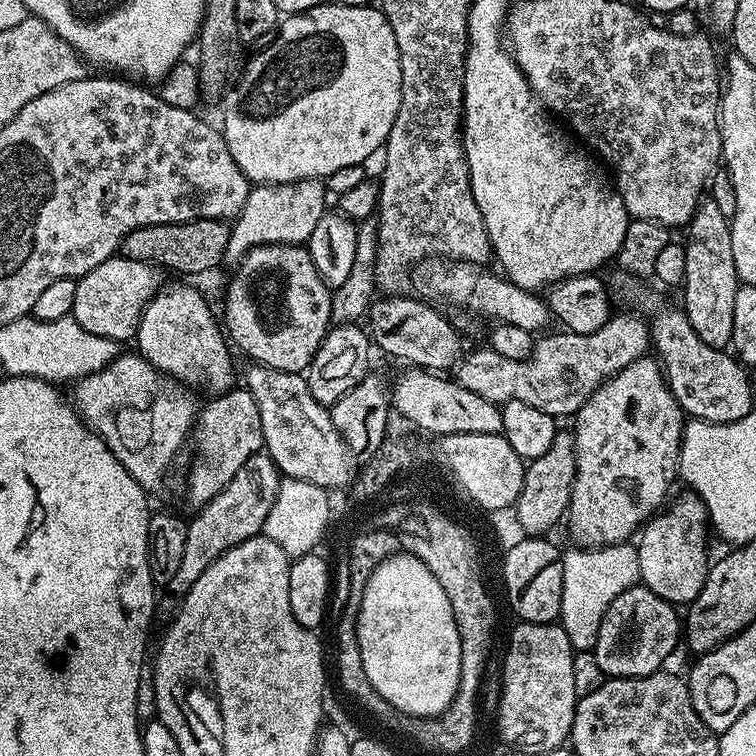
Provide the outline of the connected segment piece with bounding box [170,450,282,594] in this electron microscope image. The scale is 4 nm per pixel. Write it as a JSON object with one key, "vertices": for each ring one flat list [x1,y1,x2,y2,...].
{"vertices":[[267,451,255,452,241,466,238,474,226,482,226,486,209,504,203,505,196,517,188,520,186,530,186,547,182,550,182,563,178,565,178,574,174,574,170,588,177,594,183,594,194,584,219,556,226,550,238,546,238,542,246,542,250,538,261,535,266,522,266,514,270,514,270,506,274,506,274,498,278,494,278,486,282,473,276,463,268,457]]}

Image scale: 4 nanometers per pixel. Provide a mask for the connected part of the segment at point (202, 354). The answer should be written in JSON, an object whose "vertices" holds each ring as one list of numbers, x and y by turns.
{"vertices":[[165,283,148,301,140,315,134,343,140,347,137,348,139,355,159,372,165,372,201,393,208,392,209,397,220,396,238,384,238,372,236,376,232,356,228,353,230,344,217,317,216,320,212,317,203,294,192,285,195,283,184,283,188,284]]}

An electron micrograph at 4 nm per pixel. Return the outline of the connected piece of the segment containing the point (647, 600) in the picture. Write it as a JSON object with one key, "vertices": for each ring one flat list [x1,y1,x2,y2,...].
{"vertices":[[637,586,618,594,614,602,606,610,602,618,602,626,598,630,595,653,598,666,609,677,617,676,645,676,651,672,659,672,665,667,664,659,676,648,676,643,682,640,682,616,670,601,663,600,657,594,643,586]]}

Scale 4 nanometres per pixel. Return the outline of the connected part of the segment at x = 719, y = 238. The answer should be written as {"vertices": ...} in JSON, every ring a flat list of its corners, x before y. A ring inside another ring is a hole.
{"vertices":[[711,198,705,199,696,208,696,213,686,226,688,240,683,241,686,250,686,274,682,291,682,311,694,326,694,334,706,342,706,346,727,349,734,334,734,294,740,289,740,279,734,270,732,249,732,225,729,217,714,206]]}

